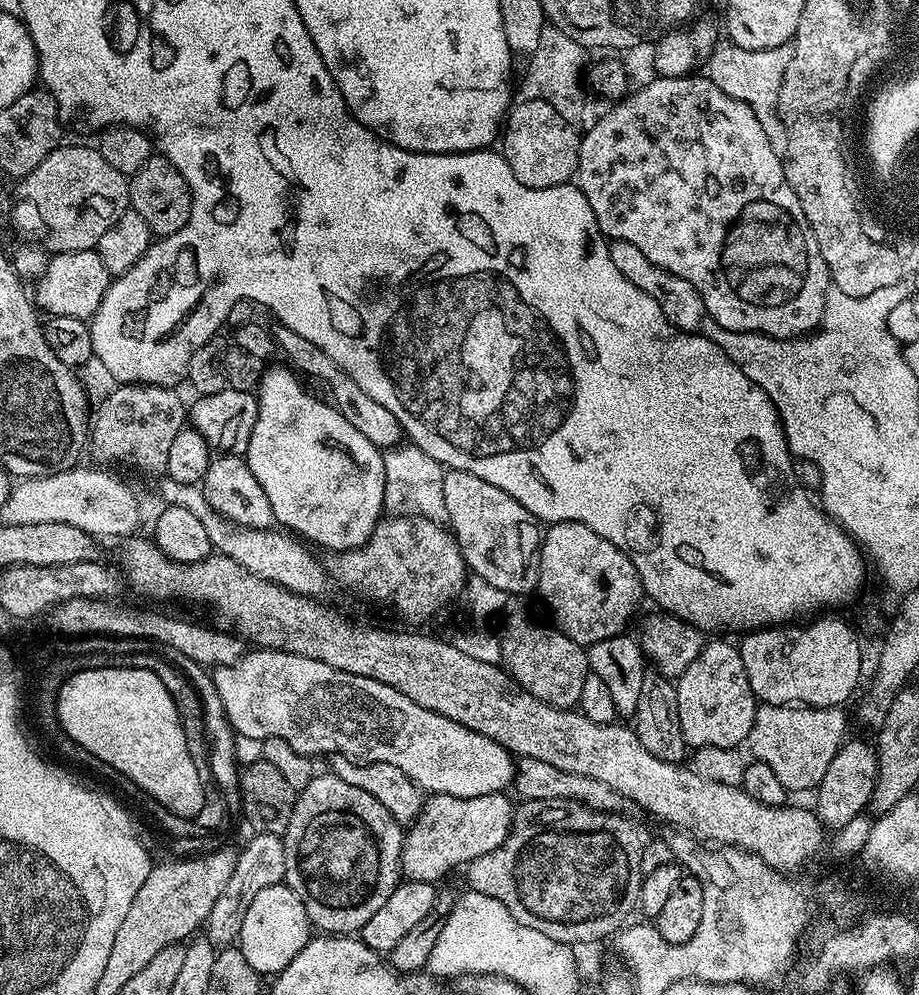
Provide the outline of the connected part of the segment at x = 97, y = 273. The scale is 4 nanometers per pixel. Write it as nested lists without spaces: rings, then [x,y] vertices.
[[[99,251],[55,253],[47,261],[44,271],[35,281],[36,296],[34,292],[34,300],[41,309],[44,307],[48,311],[49,317],[69,316],[72,320],[88,322],[98,310],[109,283],[110,273],[102,262]]]

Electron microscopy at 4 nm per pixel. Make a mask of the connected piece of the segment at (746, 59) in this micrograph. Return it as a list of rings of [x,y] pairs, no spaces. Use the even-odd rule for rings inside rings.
[[[729,40],[719,41],[706,61],[706,74],[723,93],[744,101],[754,110],[755,116],[764,124],[784,124],[777,110],[782,78],[790,66],[793,48],[787,43],[766,50],[743,50]]]

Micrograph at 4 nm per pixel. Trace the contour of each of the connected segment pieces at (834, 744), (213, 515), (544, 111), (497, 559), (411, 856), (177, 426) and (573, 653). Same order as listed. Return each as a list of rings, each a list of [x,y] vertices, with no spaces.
[[[761,703],[750,726],[747,751],[750,756],[752,751],[753,761],[770,766],[770,770],[774,770],[774,778],[778,778],[789,793],[815,789],[822,782],[826,770],[830,770],[830,762],[834,762],[841,744],[845,743],[844,731],[848,728],[848,720],[842,713],[840,708]]]
[[[167,478],[161,479],[160,496],[165,505],[173,504],[179,508],[188,507],[202,522],[206,534],[210,537],[213,549],[226,558],[234,558],[242,567],[250,570],[253,575],[261,576],[275,584],[281,584],[300,596],[319,597],[320,579],[326,576],[326,570],[303,548],[293,535],[280,530],[266,528],[247,528],[227,520],[222,514],[213,511],[210,502],[204,496],[203,487],[195,484],[183,484]]]
[[[520,100],[513,103],[502,128],[502,155],[510,170],[514,170],[514,178],[527,188],[569,183],[575,177],[580,157],[580,136],[576,130],[546,102]]]
[[[445,471],[444,497],[447,523],[471,575],[506,594],[535,593],[542,543],[541,521],[532,516],[526,506],[506,494],[506,490],[469,472]]]
[[[504,792],[488,796],[458,798],[457,796],[429,795],[426,810],[416,816],[404,834],[404,853],[400,866],[408,880],[421,880],[427,884],[440,882],[447,872],[467,865],[469,860],[490,850],[498,850],[509,843],[508,831],[512,828],[512,804]]]
[[[120,384],[116,386],[116,389],[105,398],[100,404],[100,409],[95,409],[94,423],[90,428],[90,452],[97,456],[101,460],[101,465],[110,466],[108,464],[137,464],[144,472],[158,472],[158,474],[166,473],[166,458],[170,458],[170,446],[174,443],[174,438],[178,438],[181,428],[186,424],[186,400],[176,393],[177,389],[172,386],[165,386],[163,384]]]
[[[526,609],[510,612],[503,617],[504,629],[498,632],[504,671],[534,698],[555,708],[575,709],[580,703],[582,682],[590,674],[587,651],[551,623],[535,620]]]

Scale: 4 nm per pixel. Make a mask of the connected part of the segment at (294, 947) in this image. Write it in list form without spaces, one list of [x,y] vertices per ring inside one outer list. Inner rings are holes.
[[[285,883],[266,886],[266,890],[261,890],[254,902],[250,902],[246,918],[242,918],[238,947],[256,972],[278,974],[308,945],[308,928],[310,921],[302,898],[298,898],[298,894]]]

